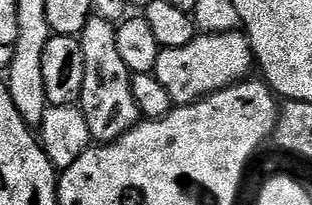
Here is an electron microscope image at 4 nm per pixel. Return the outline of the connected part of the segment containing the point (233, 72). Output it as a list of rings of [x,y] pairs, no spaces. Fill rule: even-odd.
[[[240,30],[218,35],[198,34],[196,39],[179,49],[163,49],[157,58],[156,76],[159,85],[167,89],[174,105],[198,103],[211,93],[250,78],[255,60],[249,38]]]

